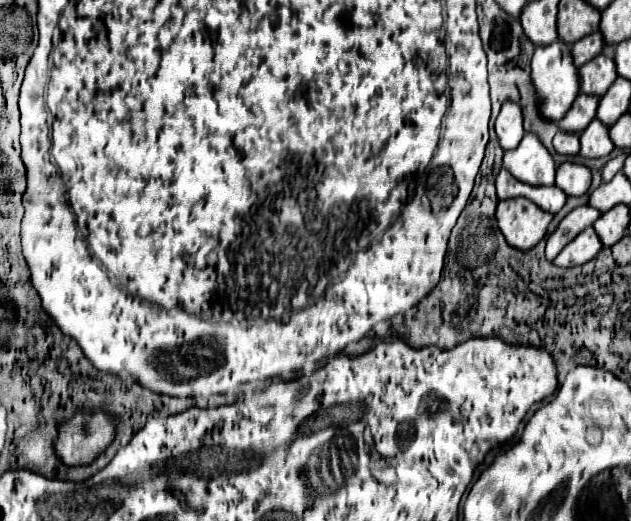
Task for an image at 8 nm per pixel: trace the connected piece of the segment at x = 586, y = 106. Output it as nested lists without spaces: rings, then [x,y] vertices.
[[[578,95],[578,101],[574,101],[574,109],[570,109],[570,113],[566,113],[566,117],[562,117],[562,121],[558,121],[560,131],[566,133],[576,133],[580,135],[586,125],[590,125],[590,121],[596,117],[596,107],[598,107],[600,97],[590,97],[590,95]]]

